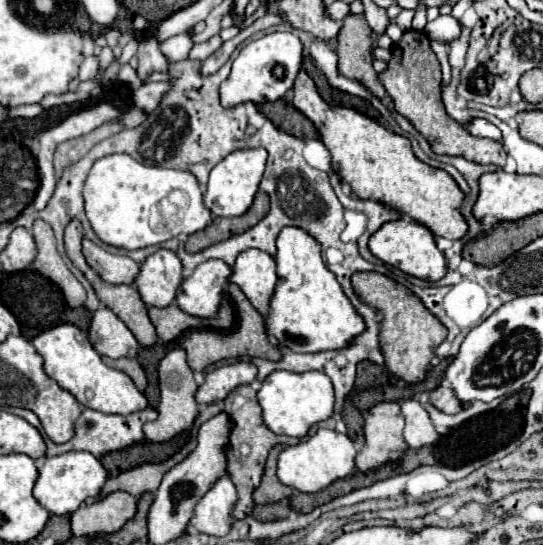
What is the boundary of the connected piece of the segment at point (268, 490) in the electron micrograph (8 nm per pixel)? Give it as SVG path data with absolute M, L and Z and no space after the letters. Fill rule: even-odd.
M275 446L271 452L269 452L269 458L267 458L267 464L265 464L265 474L263 474L263 480L259 484L259 488L253 492L253 500L255 504L273 504L273 502L279 502L283 498L289 498L293 494L293 490L285 484L279 482L277 478L277 458L281 454L285 446Z

